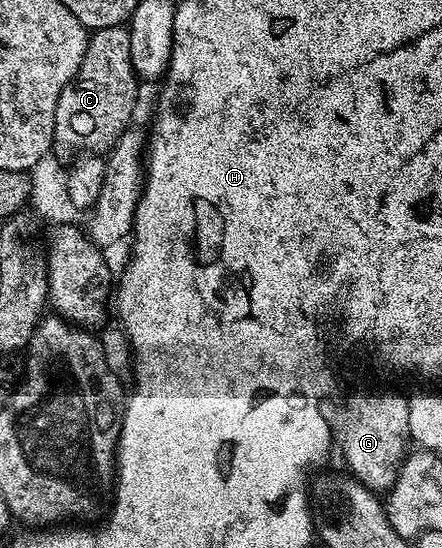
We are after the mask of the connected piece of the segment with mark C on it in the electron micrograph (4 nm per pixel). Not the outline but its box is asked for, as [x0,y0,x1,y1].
[52,26,139,160]

